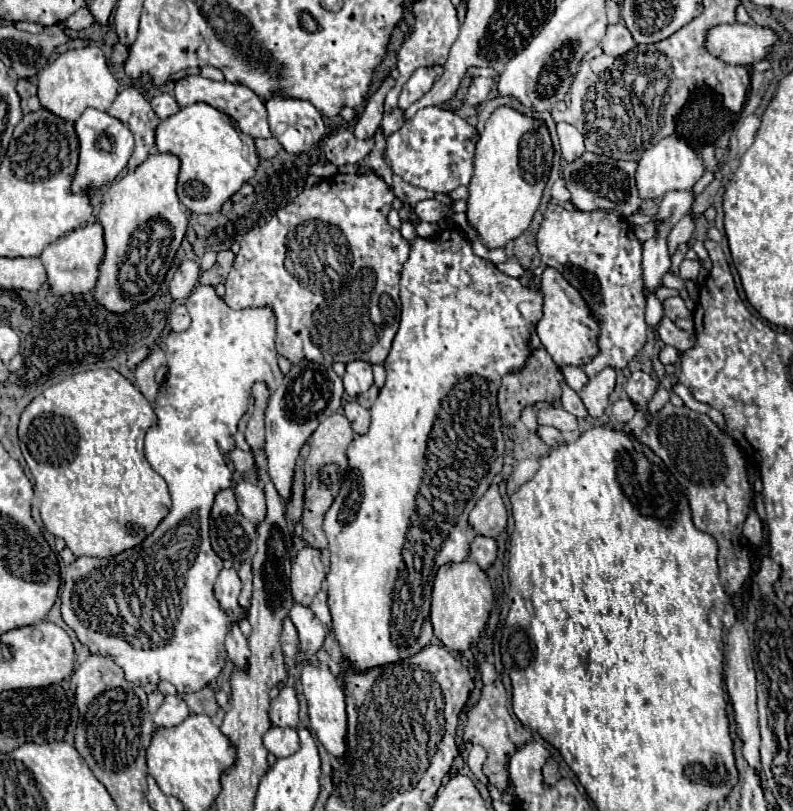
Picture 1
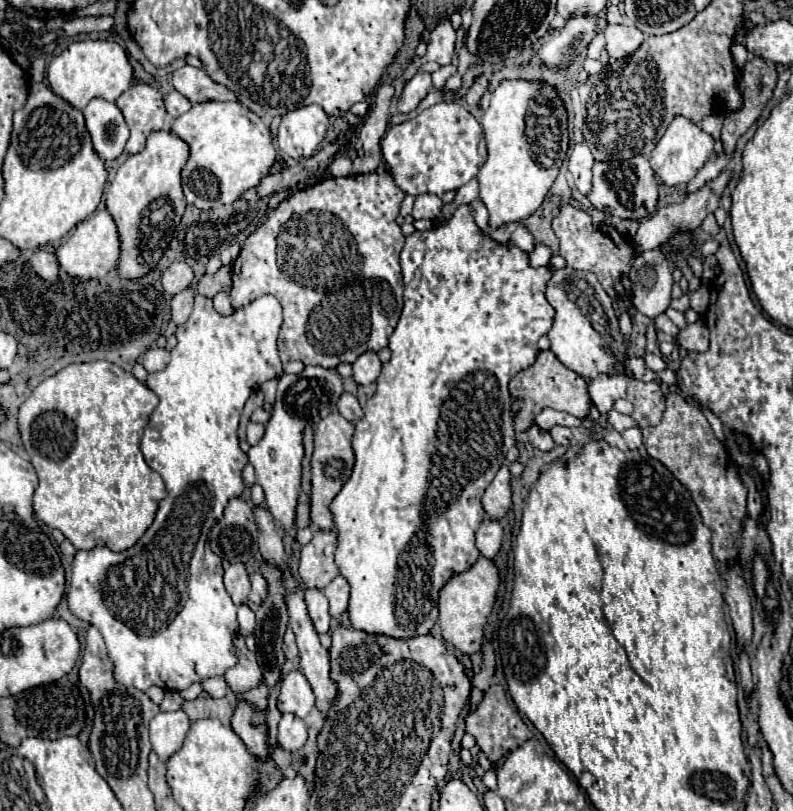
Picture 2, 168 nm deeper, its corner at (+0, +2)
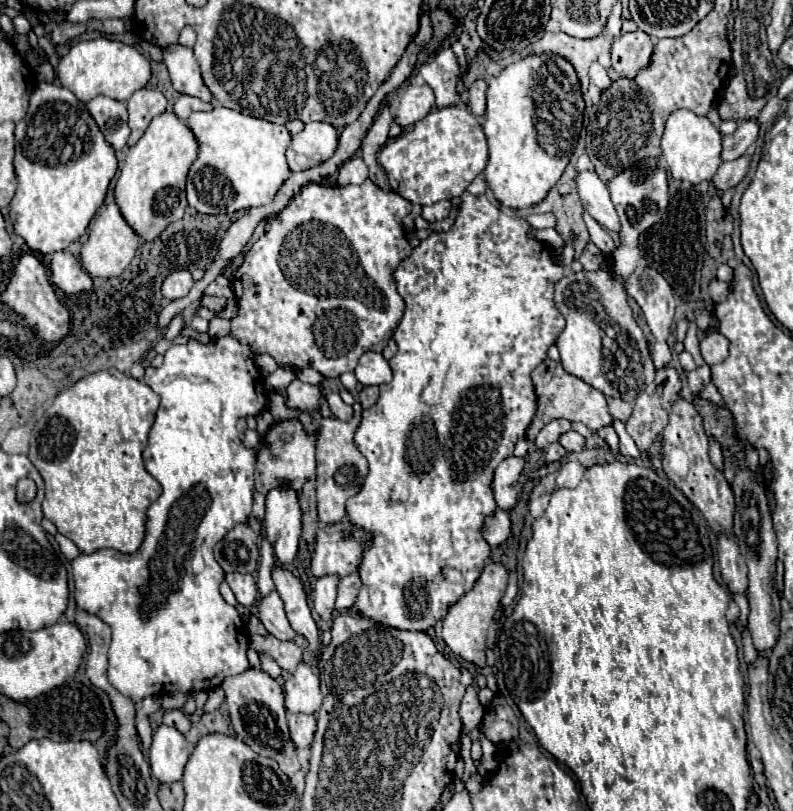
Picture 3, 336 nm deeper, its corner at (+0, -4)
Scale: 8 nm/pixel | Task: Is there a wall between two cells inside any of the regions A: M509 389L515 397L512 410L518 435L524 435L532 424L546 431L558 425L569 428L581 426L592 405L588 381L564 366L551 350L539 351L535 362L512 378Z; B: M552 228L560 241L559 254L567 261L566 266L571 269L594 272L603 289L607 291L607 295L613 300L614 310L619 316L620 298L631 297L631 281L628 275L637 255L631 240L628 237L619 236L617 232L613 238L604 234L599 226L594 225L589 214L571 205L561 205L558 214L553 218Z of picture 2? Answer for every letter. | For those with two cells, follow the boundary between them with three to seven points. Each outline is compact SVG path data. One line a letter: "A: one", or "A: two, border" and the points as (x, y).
A: two, border (582, 420), (567, 411), (545, 407), (534, 418), (534, 423)
B: one

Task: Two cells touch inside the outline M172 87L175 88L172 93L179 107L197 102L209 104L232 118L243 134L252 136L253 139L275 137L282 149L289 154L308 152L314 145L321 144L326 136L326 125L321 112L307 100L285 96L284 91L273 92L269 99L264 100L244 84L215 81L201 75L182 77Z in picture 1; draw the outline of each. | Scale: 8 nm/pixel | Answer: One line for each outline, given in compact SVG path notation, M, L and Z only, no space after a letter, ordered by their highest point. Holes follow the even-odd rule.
M187 75L172 84L175 91L172 90L175 100L179 107L189 106L197 102L209 104L213 108L224 112L235 121L235 125L243 134L252 136L253 139L272 138L271 129L268 124L267 111L265 109L264 99L259 98L251 88L244 84L235 84L227 81L215 81L209 78L204 78L201 75Z
M284 91L273 92L269 99L264 101L268 116L268 124L272 137L277 139L282 149L289 154L300 154L310 151L314 145L319 145L325 138L324 120L321 112L307 100L293 99L285 96Z

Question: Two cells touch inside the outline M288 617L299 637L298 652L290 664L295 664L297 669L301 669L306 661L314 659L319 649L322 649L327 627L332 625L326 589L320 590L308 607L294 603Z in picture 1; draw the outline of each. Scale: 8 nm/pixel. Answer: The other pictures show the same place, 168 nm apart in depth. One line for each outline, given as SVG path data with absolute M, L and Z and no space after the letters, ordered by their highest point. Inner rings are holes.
M323 588L313 598L313 602L308 606L312 613L321 621L321 624L330 627L332 625L331 613L328 607L328 592Z
M294 603L288 617L292 620L299 637L299 648L290 664L295 664L301 669L306 661L316 657L319 649L322 649L326 637L327 626L321 624L318 618L312 613L312 609Z

